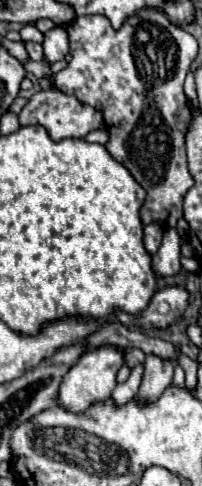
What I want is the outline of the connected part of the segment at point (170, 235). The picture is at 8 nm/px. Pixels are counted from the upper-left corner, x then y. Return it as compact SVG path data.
M168 228L164 232L162 246L152 256L152 270L158 278L174 276L182 270L182 266L180 266L180 238L174 228Z

